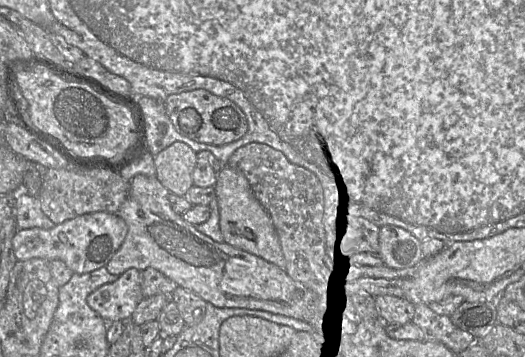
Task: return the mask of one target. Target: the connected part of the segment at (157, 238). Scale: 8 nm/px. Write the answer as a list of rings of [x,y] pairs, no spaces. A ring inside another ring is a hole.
[[[136,175],[130,181],[129,194],[117,212],[125,221],[128,232],[120,248],[105,266],[110,274],[120,276],[131,268],[139,271],[154,268],[177,286],[195,293],[213,306],[264,310],[314,323],[313,295],[306,288],[300,287],[284,268],[225,242],[215,242],[198,232],[182,215],[173,211],[169,202],[170,193],[155,176]]]

